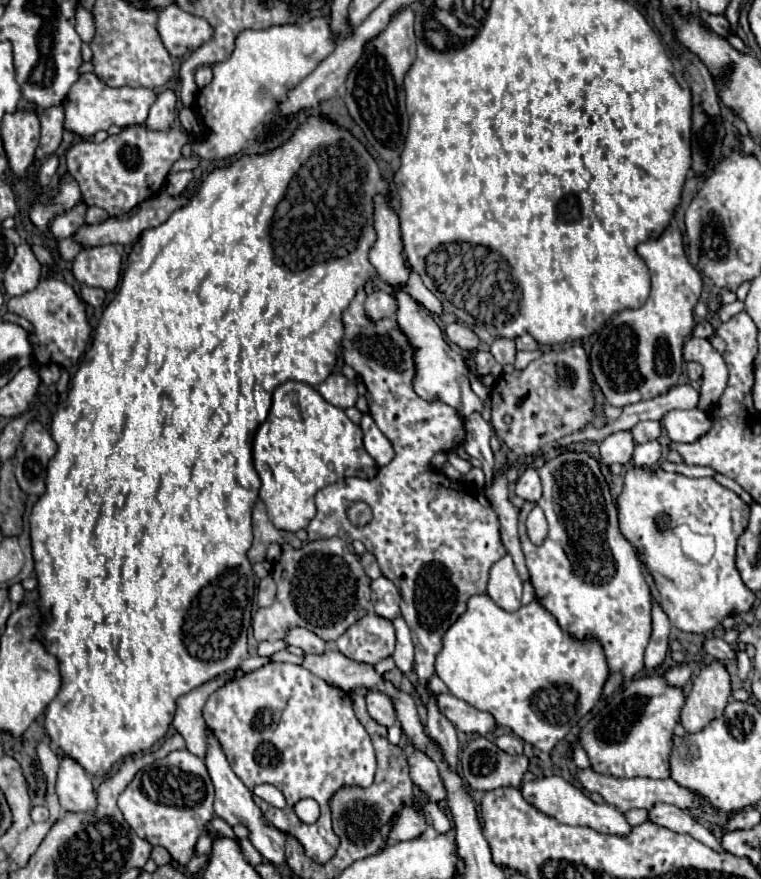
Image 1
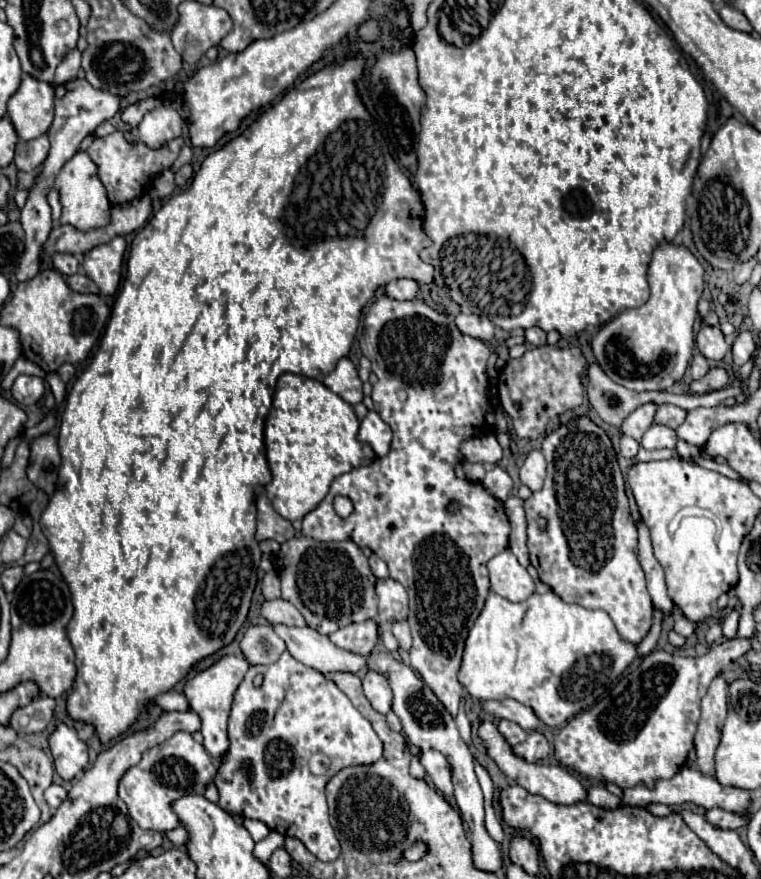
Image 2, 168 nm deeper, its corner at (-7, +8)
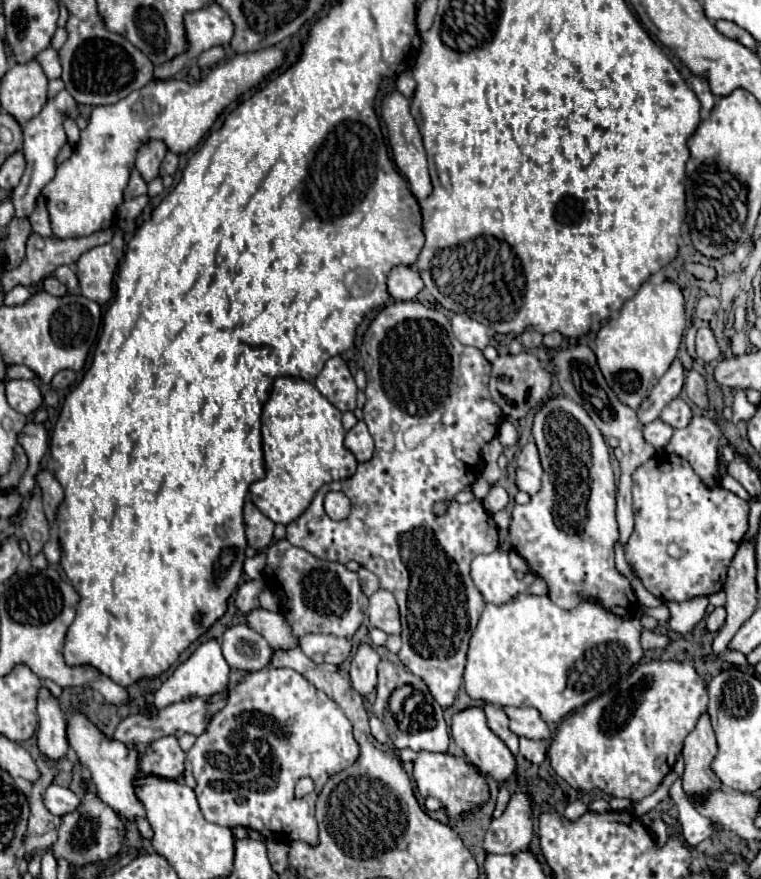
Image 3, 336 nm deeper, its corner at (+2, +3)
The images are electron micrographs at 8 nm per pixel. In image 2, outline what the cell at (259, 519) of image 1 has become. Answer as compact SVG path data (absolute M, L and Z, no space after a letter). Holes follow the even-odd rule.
M260 494L256 498L256 508L258 508L258 532L256 532L256 540L264 540L264 538L272 538L276 542L286 542L294 536L294 528L292 524L282 518L270 504L270 500L266 498L266 494Z

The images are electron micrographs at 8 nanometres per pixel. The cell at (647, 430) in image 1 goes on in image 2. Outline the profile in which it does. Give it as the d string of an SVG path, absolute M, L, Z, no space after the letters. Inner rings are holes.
M662 404L656 412L656 424L664 424L670 428L678 428L686 420L686 410L674 406L674 404Z

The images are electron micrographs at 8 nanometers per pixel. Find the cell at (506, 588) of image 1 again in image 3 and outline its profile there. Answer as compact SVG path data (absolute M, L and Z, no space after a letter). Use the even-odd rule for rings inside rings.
M501 549L489 555L477 555L471 563L471 577L483 599L495 605L509 603L519 593L525 593L535 579L533 575L517 579L515 571L509 565L507 553Z

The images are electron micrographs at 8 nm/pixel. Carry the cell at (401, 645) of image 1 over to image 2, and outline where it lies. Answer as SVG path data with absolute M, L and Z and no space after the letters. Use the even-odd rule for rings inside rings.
M396 622L396 624L392 626L392 632L394 632L394 636L396 636L400 648L410 650L410 646L412 646L412 636L410 636L408 624L406 624L406 622Z

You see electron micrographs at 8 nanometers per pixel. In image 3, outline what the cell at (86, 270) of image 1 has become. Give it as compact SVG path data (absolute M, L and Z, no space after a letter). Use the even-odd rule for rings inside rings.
M113 243L97 245L83 253L77 261L77 279L81 295L87 299L105 305L113 295L113 275L117 269L117 261L121 255L121 247Z

